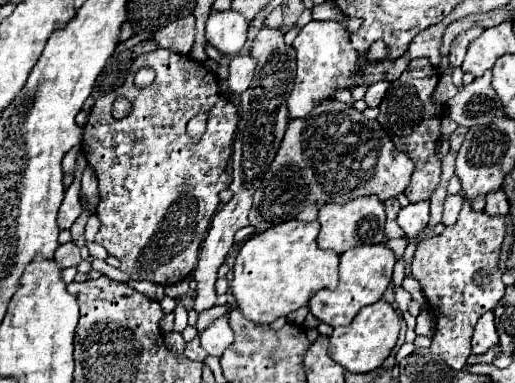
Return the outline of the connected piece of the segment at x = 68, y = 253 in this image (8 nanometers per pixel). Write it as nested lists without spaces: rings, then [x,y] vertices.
[[[68,242],[68,244],[60,244],[56,254],[54,254],[54,260],[60,268],[68,268],[68,266],[78,266],[80,264],[80,248],[74,244],[74,242]]]

